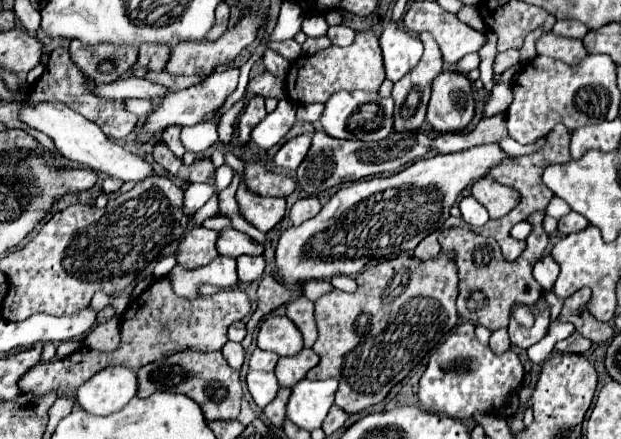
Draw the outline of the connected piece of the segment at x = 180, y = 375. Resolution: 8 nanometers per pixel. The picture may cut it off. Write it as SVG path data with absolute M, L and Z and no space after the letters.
M180 351L162 361L148 363L138 369L138 397L150 397L156 391L174 391L194 399L204 417L210 419L236 419L240 413L242 385L238 371L232 369L220 351Z

